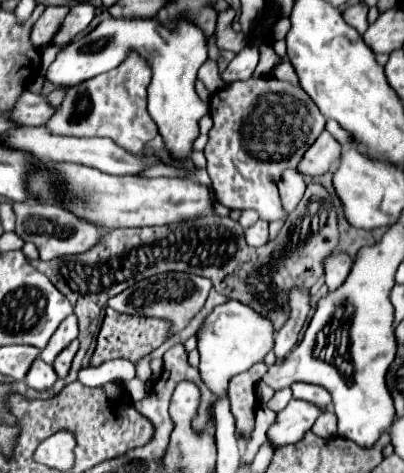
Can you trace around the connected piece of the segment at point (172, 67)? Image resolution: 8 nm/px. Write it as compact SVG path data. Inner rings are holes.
M110 17L102 21L86 37L72 41L50 65L46 79L54 85L78 85L94 75L112 71L132 51L138 53L152 67L152 81L148 89L148 113L156 121L166 147L178 159L184 159L192 151L192 141L198 137L198 121L208 113L208 105L200 101L194 91L196 73L208 59L208 41L198 25L172 21L174 29L168 29L158 17L152 19L128 19Z

